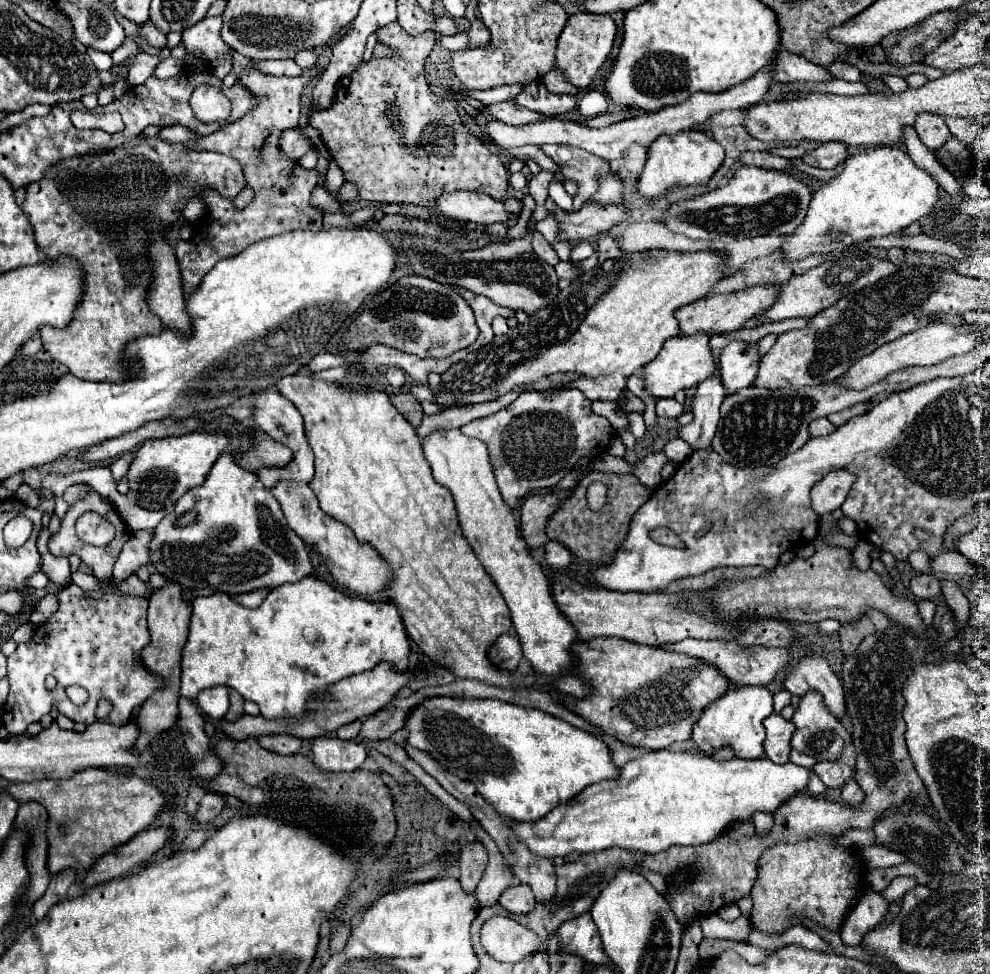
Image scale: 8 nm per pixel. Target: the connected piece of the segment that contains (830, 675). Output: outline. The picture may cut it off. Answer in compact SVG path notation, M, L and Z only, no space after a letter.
M803 657L799 661L799 665L787 675L785 687L787 687L787 691L791 691L797 697L807 695L809 691L821 693L823 703L829 709L829 713L835 715L845 725L849 725L841 683L825 659Z

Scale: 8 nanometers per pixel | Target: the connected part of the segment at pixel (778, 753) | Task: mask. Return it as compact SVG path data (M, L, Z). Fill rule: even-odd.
M771 713L767 721L763 721L763 725L767 729L767 737L763 741L767 759L771 759L773 763L789 763L789 751L791 751L789 739L791 739L791 733L795 731L793 723L785 721L777 713Z

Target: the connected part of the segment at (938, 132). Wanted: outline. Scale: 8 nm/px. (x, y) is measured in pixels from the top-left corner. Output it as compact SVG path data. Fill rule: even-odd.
M919 113L917 119L915 119L915 131L919 135L919 139L931 149L939 149L943 145L943 141L947 141L947 137L951 135L949 133L949 127L945 125L943 117L935 115L935 113Z

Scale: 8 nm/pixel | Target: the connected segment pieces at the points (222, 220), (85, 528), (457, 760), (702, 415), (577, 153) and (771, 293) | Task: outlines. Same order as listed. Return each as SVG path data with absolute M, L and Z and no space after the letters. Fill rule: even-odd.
M313 65L309 69L303 69L303 75L299 77L273 77L265 75L257 69L249 69L241 73L239 81L247 85L247 89L255 91L259 97L259 105L255 111L247 113L247 117L223 125L217 133L201 137L197 141L183 143L187 149L205 149L223 153L229 157L235 157L241 167L247 181L247 187L255 193L253 201L245 209L237 209L233 205L233 199L223 197L215 189L203 189L199 193L199 199L209 207L203 219L197 221L193 239L179 241L175 247L175 255L179 259L181 275L183 275L183 289L185 295L197 291L203 277L211 267L217 265L217 261L233 257L235 253L241 253L247 245L261 241L265 237L281 235L295 229L311 229L319 231L323 215L319 215L309 205L309 195L317 187L321 173L317 169L305 169L299 165L297 159L287 157L283 153L279 139L281 133L289 127L299 125L299 113L301 113L301 95L305 87L319 77L325 69L321 65Z
M83 513L77 519L75 529L77 529L79 539L89 545L107 545L107 541L111 541L115 537L113 525L97 513Z
M429 697L411 709L403 731L407 733L407 743L411 747L429 753L439 765L447 767L447 771L471 781L499 815L513 821L537 821L557 803L565 803L577 795L587 783L599 783L617 777L619 773L611 763L607 745L597 737L539 709L525 709L499 699Z
M719 373L695 389L691 399L693 421L689 425L679 427L679 437L693 449L693 451L711 451L711 441L715 437L719 423L719 407L725 399L723 385L719 385Z
M543 145L541 149L551 155L553 161L557 161L565 179L577 183L573 211L579 211L581 205L585 205L599 191L599 177L613 175L609 161L603 161L579 147Z
M753 285L753 287L741 289L741 291L697 299L697 301L677 309L677 313L675 313L679 327L681 327L681 335L691 335L697 331L707 331L711 335L739 331L751 317L765 313L771 307L771 303L775 303L779 289L781 287L777 287L777 285Z

